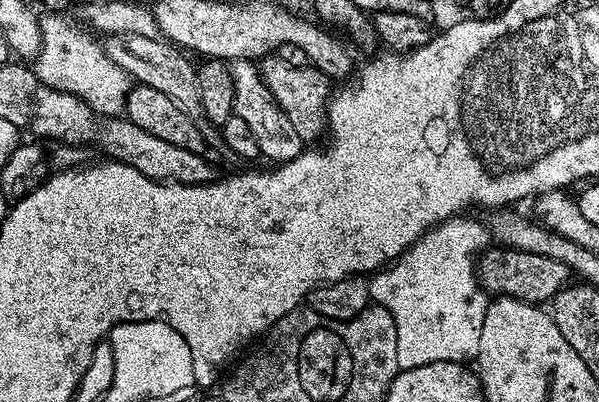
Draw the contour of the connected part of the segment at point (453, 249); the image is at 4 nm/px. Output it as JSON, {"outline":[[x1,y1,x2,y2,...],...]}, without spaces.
{"outline":[[473,215,448,217,434,229,428,229,417,242,397,260,374,272,368,278,369,299,382,305,395,321,395,355,398,370,423,367,427,363,460,361,469,363,479,351,479,335,483,332,483,319,487,315,491,297,481,288,477,267,482,253,490,248,491,229]]}

